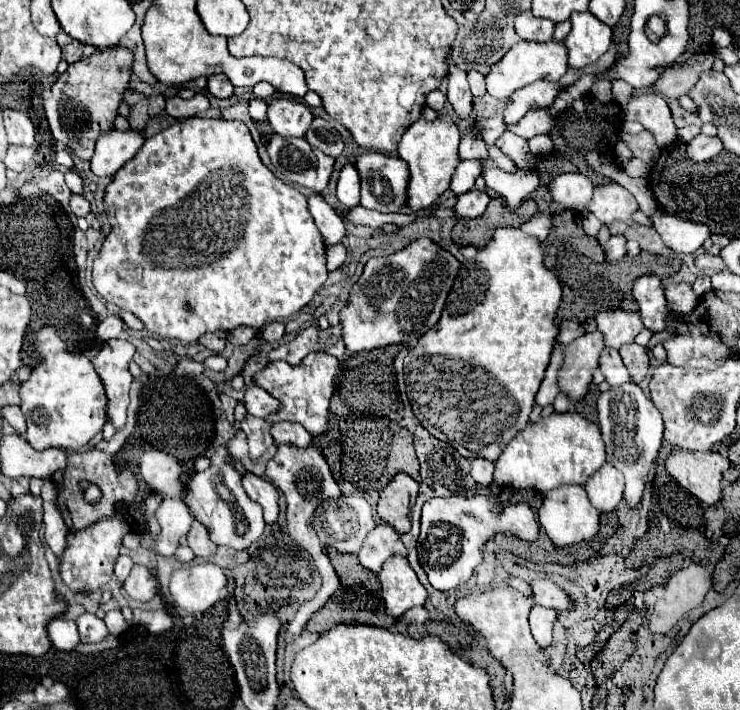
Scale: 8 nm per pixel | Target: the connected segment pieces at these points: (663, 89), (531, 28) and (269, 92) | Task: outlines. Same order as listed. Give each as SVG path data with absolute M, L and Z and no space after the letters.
M696 54L686 64L666 68L656 80L656 88L660 94L668 98L680 98L694 88L702 72L712 70L712 64L714 64L714 54Z
M524 10L514 18L516 34L522 40L532 40L532 42L548 42L552 40L554 34L554 22L548 18L538 18L532 14L532 10Z
M258 82L258 84L252 88L252 92L254 92L256 98L270 100L270 98L276 94L276 88L274 88L272 84L268 84L268 82Z

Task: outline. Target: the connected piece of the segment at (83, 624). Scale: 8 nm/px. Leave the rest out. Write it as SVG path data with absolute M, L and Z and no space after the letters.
M82 614L78 620L78 632L80 632L80 642L86 644L98 644L108 636L108 628L104 620L100 620L96 614Z

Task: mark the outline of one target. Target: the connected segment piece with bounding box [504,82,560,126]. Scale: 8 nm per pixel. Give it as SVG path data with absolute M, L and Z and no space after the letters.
M534 82L534 84L528 84L526 88L514 92L514 96L510 98L510 106L504 110L506 124L510 124L510 126L518 124L520 118L532 106L552 104L558 92L560 92L560 86L556 82Z

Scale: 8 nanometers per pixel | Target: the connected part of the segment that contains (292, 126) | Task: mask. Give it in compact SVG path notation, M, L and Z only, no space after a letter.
M274 98L268 104L268 122L282 138L304 138L314 116L306 104L290 98Z

